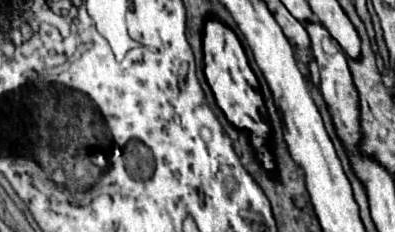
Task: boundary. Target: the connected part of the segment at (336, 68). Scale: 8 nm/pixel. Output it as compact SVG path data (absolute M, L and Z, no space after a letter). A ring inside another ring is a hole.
M314 20L306 22L306 30L310 34L312 54L320 66L320 92L326 104L330 104L330 112L334 112L336 132L342 144L346 144L346 148L354 148L354 140L358 140L358 136L354 136L354 132L358 132L358 104L354 104L354 84L350 80L350 68L346 62L346 54L320 22L314 22Z

